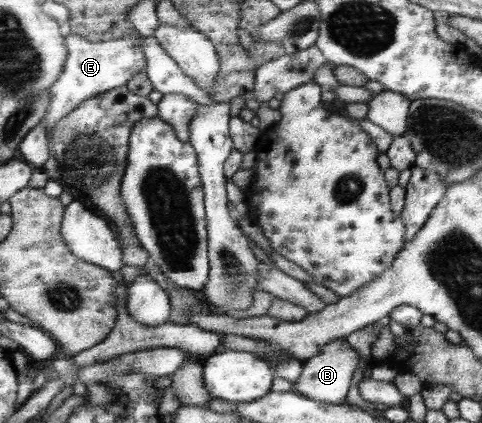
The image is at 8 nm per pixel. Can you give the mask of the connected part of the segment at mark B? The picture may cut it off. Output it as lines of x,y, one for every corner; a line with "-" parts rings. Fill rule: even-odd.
345,339
327,342
319,354
301,363
303,370
296,382
292,383
293,393
327,404
345,404
344,398
347,396
349,383
353,378
353,372
357,369
359,358
359,354
349,346

